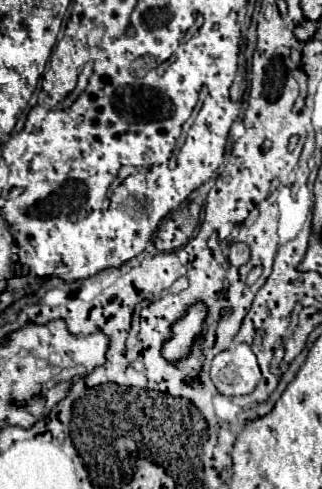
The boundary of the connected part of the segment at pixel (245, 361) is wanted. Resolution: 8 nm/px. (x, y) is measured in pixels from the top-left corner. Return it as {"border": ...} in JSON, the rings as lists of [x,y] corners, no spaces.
{"border":[[[235,344],[213,358],[211,380],[225,396],[241,396],[255,390],[261,380],[257,358],[249,344]]]}

